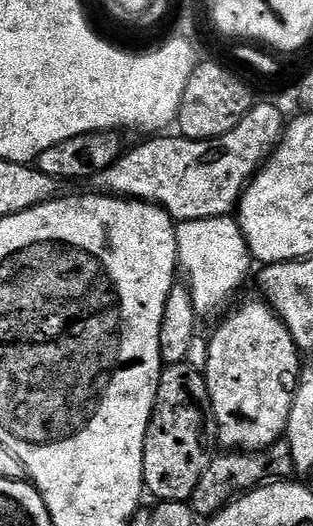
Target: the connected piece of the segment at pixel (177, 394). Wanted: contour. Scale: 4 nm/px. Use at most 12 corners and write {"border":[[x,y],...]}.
{"border":[[166,365],[142,484],[189,502],[208,460],[201,368]]}

